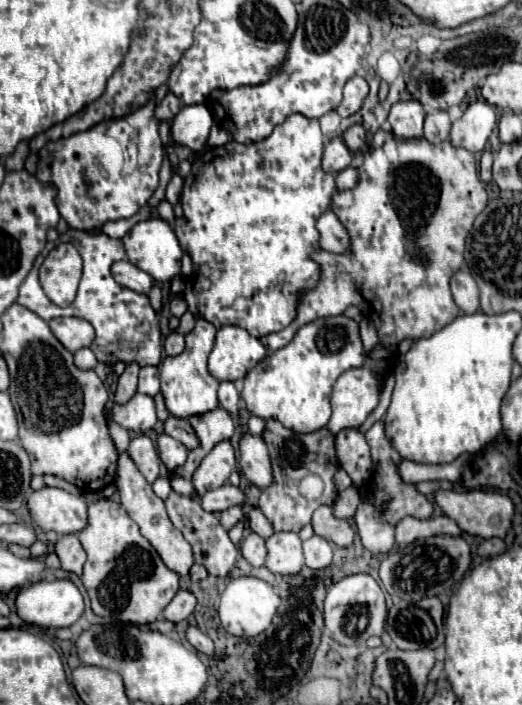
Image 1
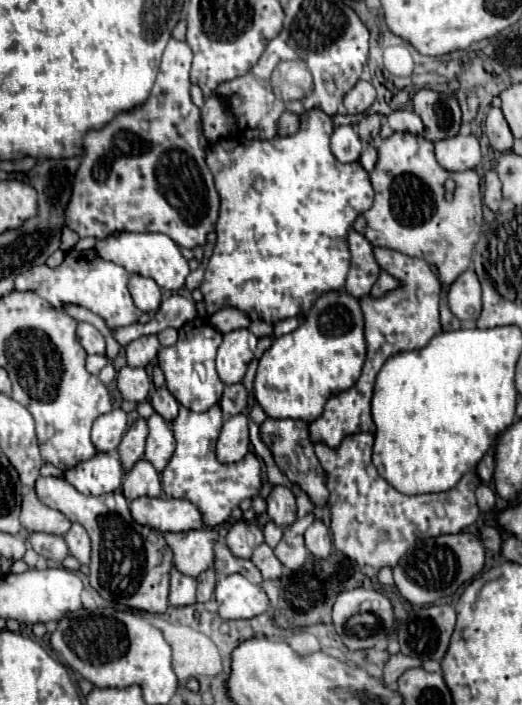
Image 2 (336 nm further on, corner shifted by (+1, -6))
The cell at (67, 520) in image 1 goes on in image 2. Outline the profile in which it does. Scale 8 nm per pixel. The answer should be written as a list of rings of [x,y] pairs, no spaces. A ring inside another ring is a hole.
[[[27,491],[23,495],[21,503],[21,525],[33,533],[33,531],[43,531],[43,533],[55,533],[55,535],[65,535],[67,529],[71,527],[71,521],[57,509],[51,509],[43,505],[35,491]]]

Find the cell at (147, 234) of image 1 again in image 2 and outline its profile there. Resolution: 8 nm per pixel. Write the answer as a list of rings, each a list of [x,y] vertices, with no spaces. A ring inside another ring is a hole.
[[[115,233],[107,239],[97,241],[95,251],[101,259],[123,265],[127,273],[151,277],[159,287],[169,291],[179,291],[185,285],[185,277],[189,275],[187,259],[181,255],[179,247],[167,235],[161,233]]]

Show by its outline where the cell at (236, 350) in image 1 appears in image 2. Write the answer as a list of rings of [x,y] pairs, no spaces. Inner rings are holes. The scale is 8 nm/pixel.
[[[235,329],[223,335],[223,343],[217,351],[217,373],[225,385],[243,381],[255,345],[257,337],[249,329]]]

